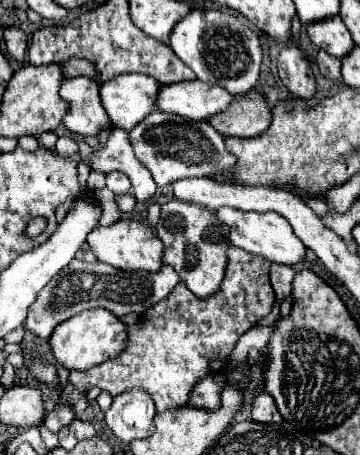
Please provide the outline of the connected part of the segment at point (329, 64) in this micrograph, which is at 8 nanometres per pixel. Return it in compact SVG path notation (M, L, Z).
M324 50L318 52L316 64L318 64L318 70L320 70L326 78L330 78L330 80L340 80L340 78L342 78L340 60L334 58L334 56L330 56L330 54L326 54Z

